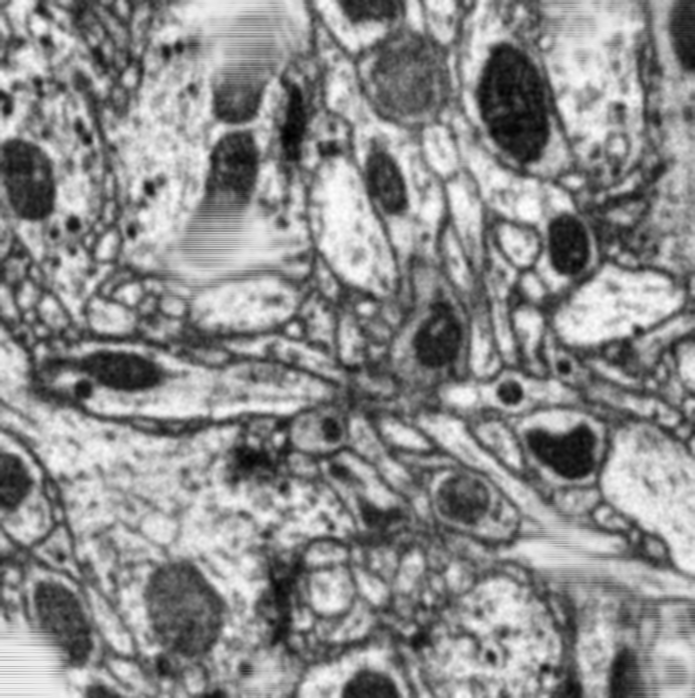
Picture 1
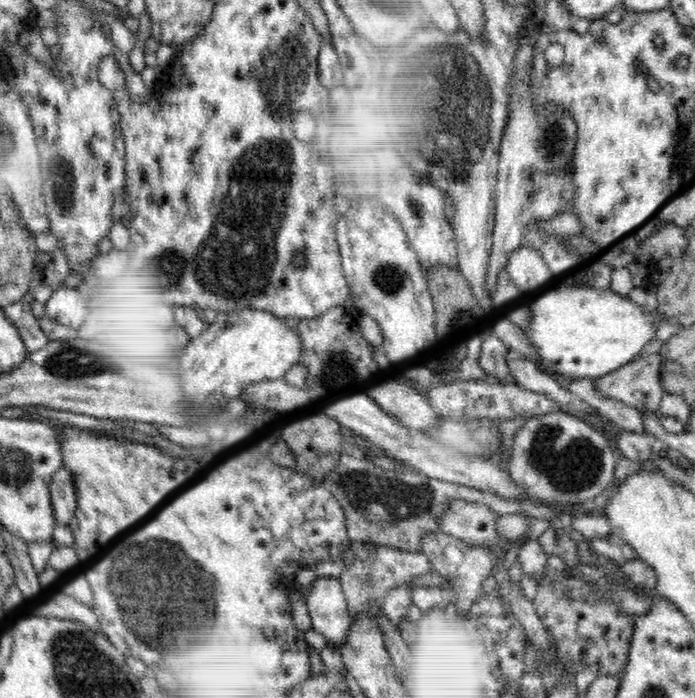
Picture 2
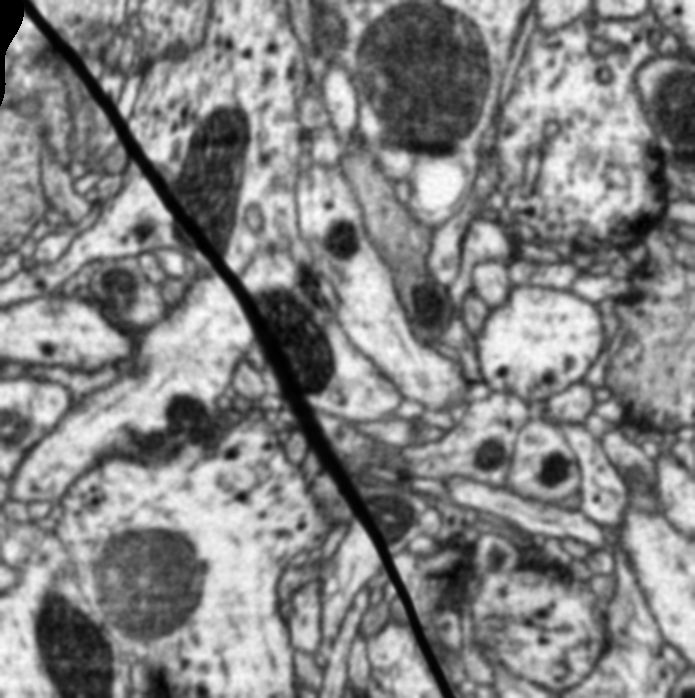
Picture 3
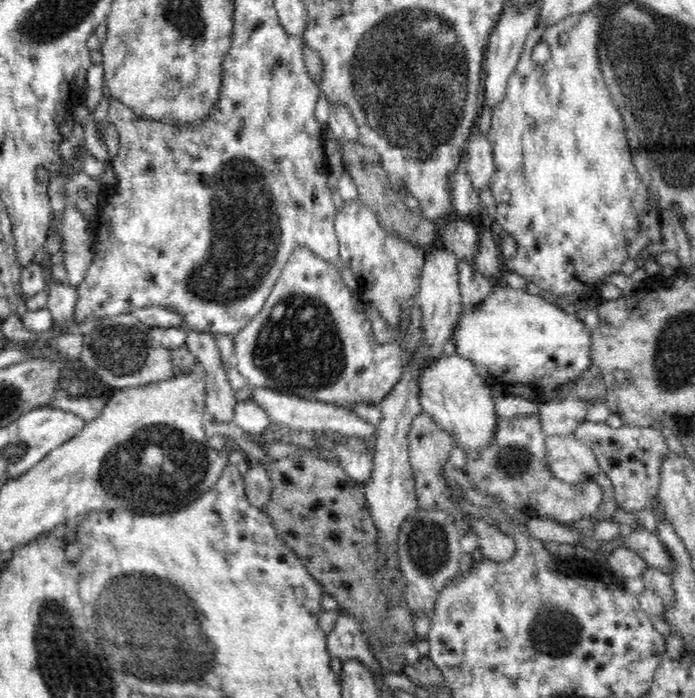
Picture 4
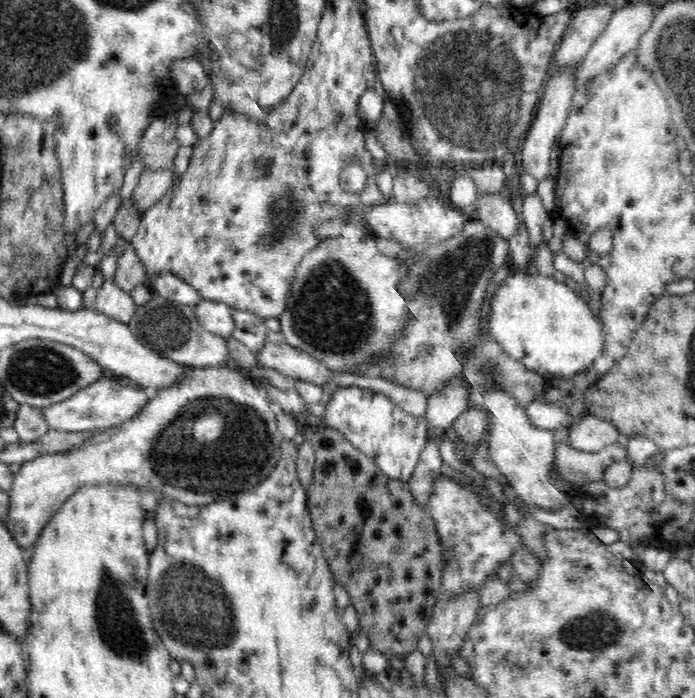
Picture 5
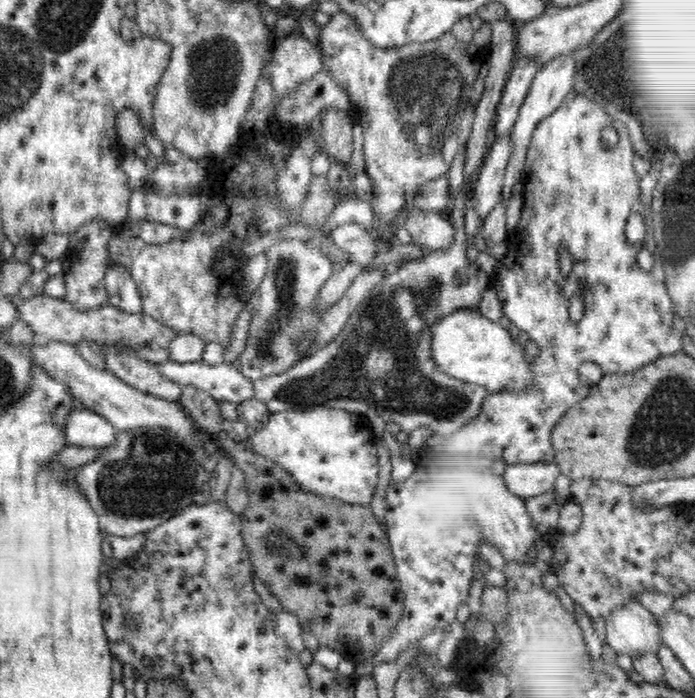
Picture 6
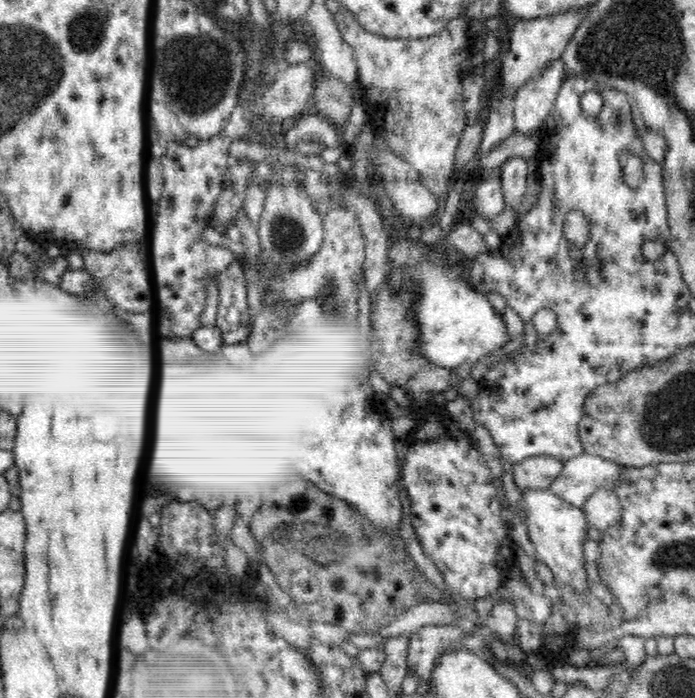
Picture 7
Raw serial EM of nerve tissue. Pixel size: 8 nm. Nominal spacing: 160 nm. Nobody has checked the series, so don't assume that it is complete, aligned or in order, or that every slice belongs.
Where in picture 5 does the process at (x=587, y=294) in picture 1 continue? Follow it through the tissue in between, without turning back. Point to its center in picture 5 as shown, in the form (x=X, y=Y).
(x=546, y=324)

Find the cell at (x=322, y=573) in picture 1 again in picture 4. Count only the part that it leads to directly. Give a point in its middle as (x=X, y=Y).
(x=359, y=689)

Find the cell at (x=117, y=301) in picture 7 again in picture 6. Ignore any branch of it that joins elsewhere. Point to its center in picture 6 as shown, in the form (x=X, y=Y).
(x=85, y=264)

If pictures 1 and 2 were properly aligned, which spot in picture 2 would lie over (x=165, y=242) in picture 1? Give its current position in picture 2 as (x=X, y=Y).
(x=190, y=245)

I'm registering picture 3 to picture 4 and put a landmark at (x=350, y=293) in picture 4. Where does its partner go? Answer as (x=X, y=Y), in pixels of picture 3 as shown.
(x=323, y=289)

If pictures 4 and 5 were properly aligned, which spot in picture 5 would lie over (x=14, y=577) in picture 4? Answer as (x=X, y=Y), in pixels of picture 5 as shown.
(x=64, y=532)

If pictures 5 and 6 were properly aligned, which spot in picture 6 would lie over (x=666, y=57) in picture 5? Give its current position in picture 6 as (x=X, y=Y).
(x=620, y=73)

